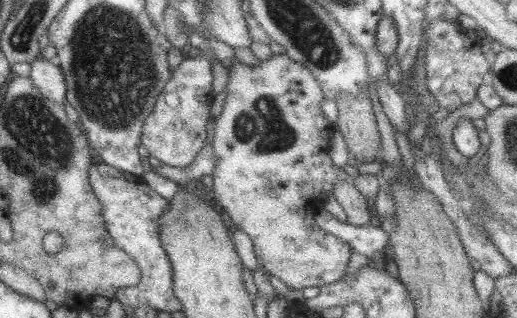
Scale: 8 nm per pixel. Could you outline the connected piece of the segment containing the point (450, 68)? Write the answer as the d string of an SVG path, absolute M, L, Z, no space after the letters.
M434 19L424 27L424 40L424 84L434 96L438 109L447 109L449 113L475 99L478 86L488 80L491 71L491 63L486 61L480 51L481 39L476 35L476 31L465 29L458 22Z

